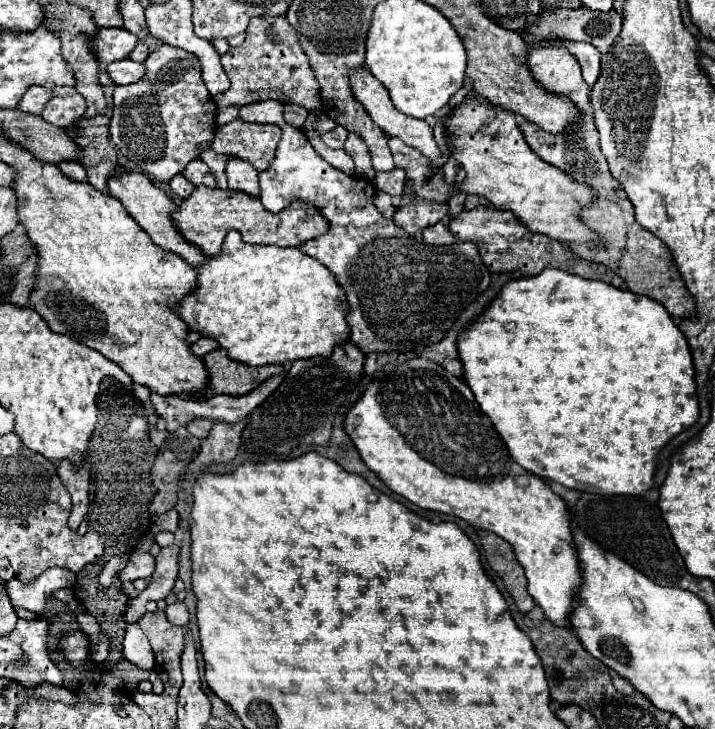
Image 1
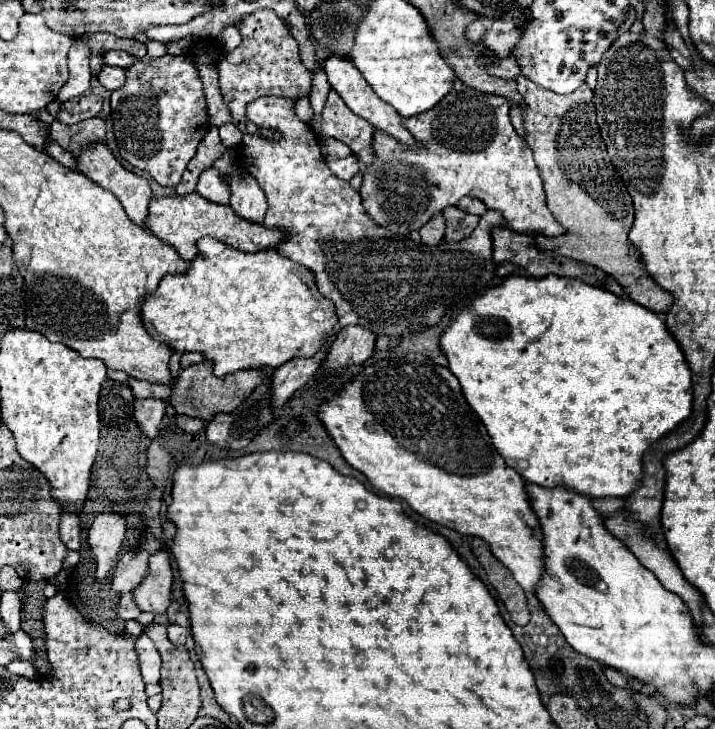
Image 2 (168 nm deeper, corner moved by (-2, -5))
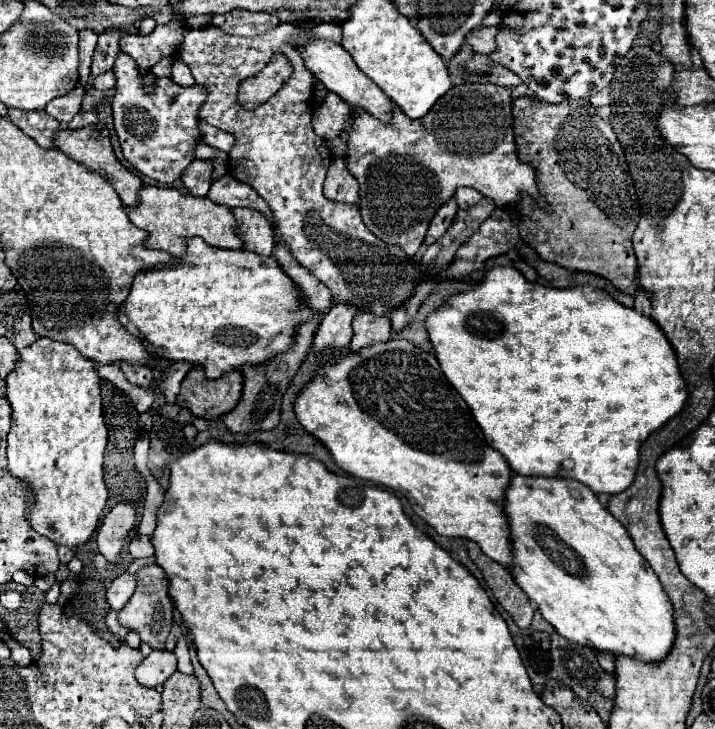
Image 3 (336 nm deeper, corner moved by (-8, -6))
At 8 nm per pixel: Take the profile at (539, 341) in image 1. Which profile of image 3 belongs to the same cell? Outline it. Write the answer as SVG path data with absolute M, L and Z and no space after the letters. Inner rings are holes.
M492 268L484 282L468 292L450 296L448 302L432 312L426 318L426 328L430 334L430 342L434 346L436 358L440 362L440 368L444 370L450 384L460 392L460 396L466 400L466 404L472 410L474 420L482 428L488 444L496 448L512 466L516 474L522 476L544 476L544 478L576 478L578 482L586 484L596 494L616 494L628 488L628 484L634 482L636 476L636 464L640 458L640 446L644 440L662 428L670 418L674 418L688 400L686 382L678 368L676 352L672 350L670 342L666 340L660 326L644 316L638 314L634 308L626 308L620 302L616 302L606 290L594 288L594 286L570 286L570 288L552 288L538 282L528 282L516 268Z

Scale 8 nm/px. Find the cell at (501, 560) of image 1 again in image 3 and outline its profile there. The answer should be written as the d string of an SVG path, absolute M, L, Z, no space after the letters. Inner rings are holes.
M468 542L468 554L472 562L478 566L478 570L482 570L484 580L490 586L494 598L500 602L500 606L514 618L514 622L520 628L528 628L534 616L534 608L528 596L522 592L522 588L514 584L516 580L512 572L500 566L498 562L492 562L488 556L484 556L484 552L476 542Z

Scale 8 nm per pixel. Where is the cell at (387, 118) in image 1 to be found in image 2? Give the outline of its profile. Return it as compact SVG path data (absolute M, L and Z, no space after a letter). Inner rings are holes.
M330 55L324 63L322 63L326 75L328 75L328 83L334 91L338 91L338 95L342 97L342 101L350 107L352 113L356 113L358 117L366 119L370 125L386 131L388 135L392 135L394 139L398 139L400 143L404 145L416 145L414 143L414 137L410 135L410 131L406 131L406 127L402 127L402 117L386 103L382 101L374 91L372 87L362 79L362 75L358 75L358 69L354 67L354 63L350 63L346 57L340 57L340 55Z

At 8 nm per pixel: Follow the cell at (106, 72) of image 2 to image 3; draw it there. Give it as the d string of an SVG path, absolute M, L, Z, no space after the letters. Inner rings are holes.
M110 70L110 72L104 72L104 74L100 74L100 76L96 76L94 78L94 88L98 88L98 90L112 90L114 88L114 84L116 84L116 76L114 76L114 72Z

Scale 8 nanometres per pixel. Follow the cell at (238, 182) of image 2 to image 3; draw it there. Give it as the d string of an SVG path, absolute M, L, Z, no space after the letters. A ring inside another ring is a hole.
M234 208L236 228L246 242L246 250L258 252L260 256L270 256L274 252L274 230L262 212L250 208Z

